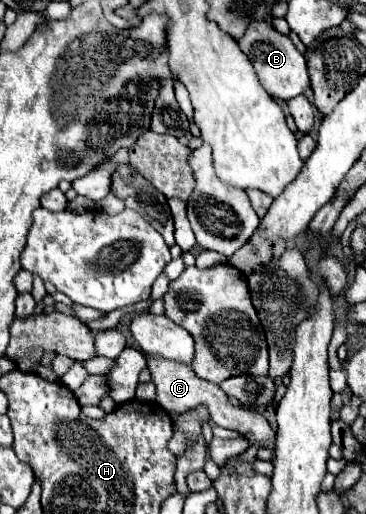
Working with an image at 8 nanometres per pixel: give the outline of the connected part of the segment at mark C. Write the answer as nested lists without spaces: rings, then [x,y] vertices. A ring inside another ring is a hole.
[[[147,356],[147,362],[149,362],[147,366],[151,370],[151,380],[157,386],[157,402],[167,412],[187,412],[187,410],[197,408],[197,406],[207,406],[209,414],[211,414],[211,420],[215,424],[239,432],[245,440],[249,440],[249,444],[259,444],[261,448],[269,448],[269,450],[275,452],[275,432],[271,430],[269,422],[261,414],[257,414],[251,408],[231,406],[229,400],[227,400],[227,396],[225,396],[225,392],[215,382],[199,378],[185,364],[171,362],[171,360],[165,360],[165,358],[159,358],[159,356]]]

